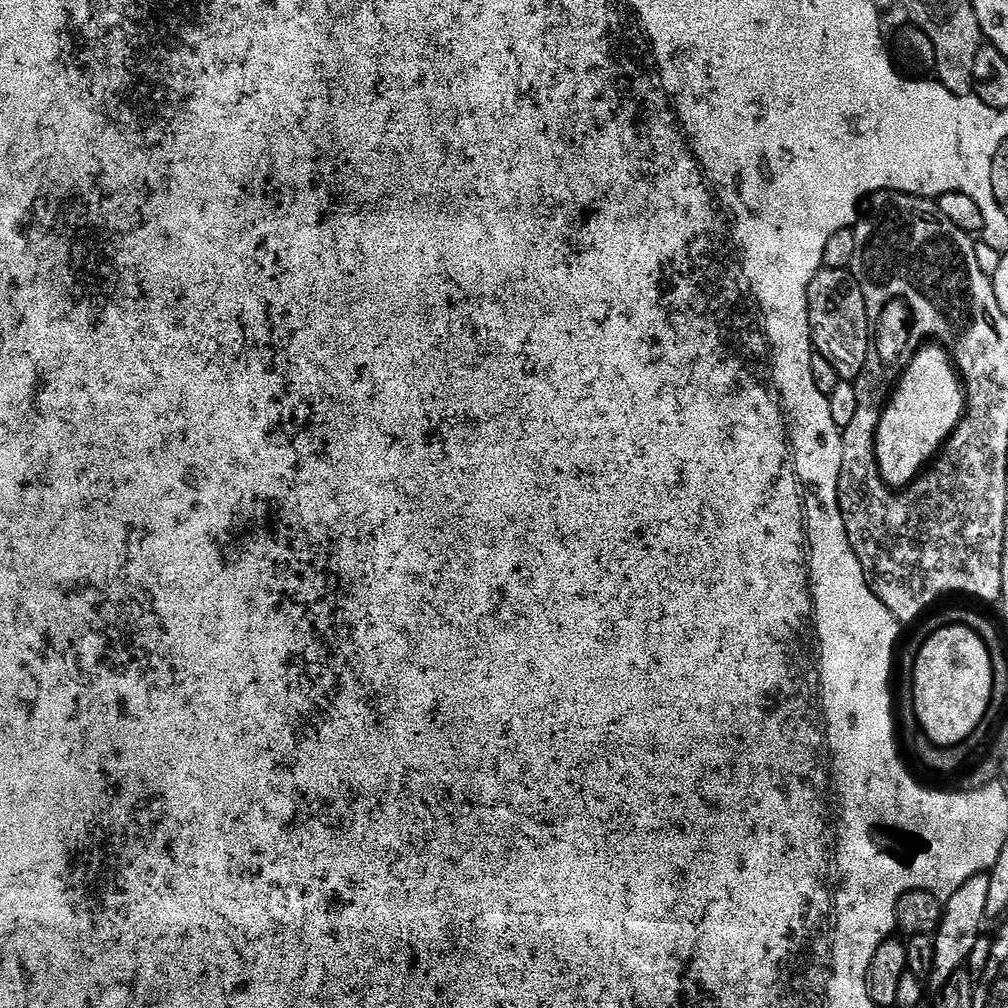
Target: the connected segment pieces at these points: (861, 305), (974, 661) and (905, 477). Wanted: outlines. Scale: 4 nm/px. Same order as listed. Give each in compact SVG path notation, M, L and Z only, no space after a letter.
M821 267L808 287L808 317L813 349L829 360L841 381L855 381L868 357L870 321L866 298L851 271Z
M964 627L948 628L948 632L940 632L940 636L931 633L920 645L924 649L924 656L920 656L920 664L916 667L916 708L920 708L920 720L924 720L924 728L932 732L932 740L940 740L940 744L952 744L952 740L960 740L964 732L972 732L972 724L980 720L980 712L984 712L984 704L988 704L988 684L992 684L992 672L988 672L988 651L984 644L980 644L978 634L964 632Z
M932 342L921 346L899 373L900 385L885 403L876 431L880 477L893 490L903 490L935 461L964 416L964 385L951 356Z

